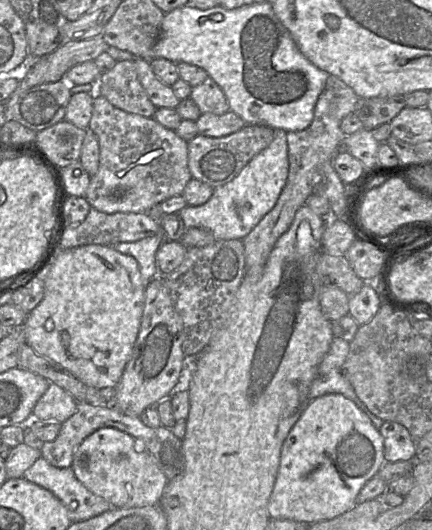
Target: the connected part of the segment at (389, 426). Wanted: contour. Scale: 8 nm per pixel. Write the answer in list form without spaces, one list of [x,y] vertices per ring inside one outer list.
[[[384,421],[379,432],[384,439],[385,462],[416,462],[416,443],[403,425]]]

